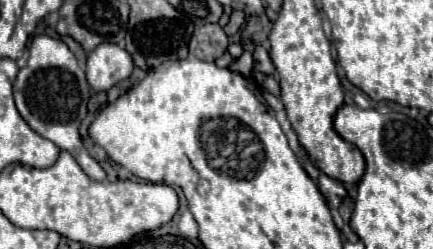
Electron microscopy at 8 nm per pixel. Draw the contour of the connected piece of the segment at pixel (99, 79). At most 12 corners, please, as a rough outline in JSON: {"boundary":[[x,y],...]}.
{"boundary":[[102,42],[88,54],[86,78],[96,92],[132,74],[132,56]]}

